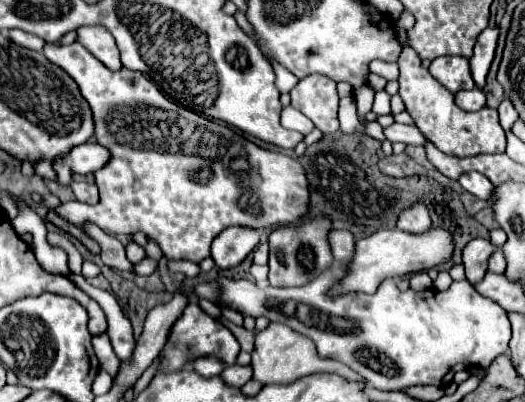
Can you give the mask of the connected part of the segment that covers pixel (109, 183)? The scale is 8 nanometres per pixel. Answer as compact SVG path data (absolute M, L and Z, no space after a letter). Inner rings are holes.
M76 42L68 46L46 44L44 56L68 72L78 84L94 116L94 136L98 144L110 152L108 164L94 172L96 186L100 190L100 202L94 206L82 202L64 204L64 216L68 222L82 226L84 220L88 220L112 234L144 232L160 244L166 258L200 264L210 256L212 240L226 226L266 228L294 224L306 214L308 182L304 180L304 168L300 168L300 162L292 156L264 150L252 140L240 136L240 132L216 124L188 108L176 106L164 98L156 84L142 72L132 72L126 68L112 72Z

